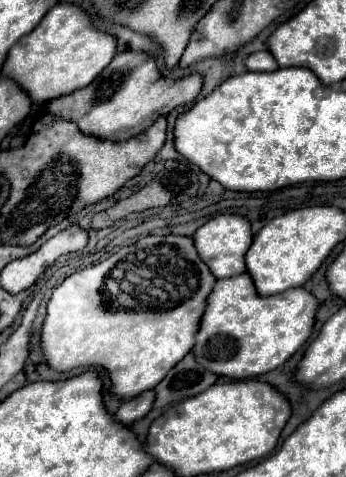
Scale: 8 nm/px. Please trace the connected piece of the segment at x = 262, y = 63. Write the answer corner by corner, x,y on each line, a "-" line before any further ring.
258,51
258,53
252,53
248,59
246,59
246,67
250,71
276,71
278,69
278,63
274,61
272,57
272,67
270,67
270,51

